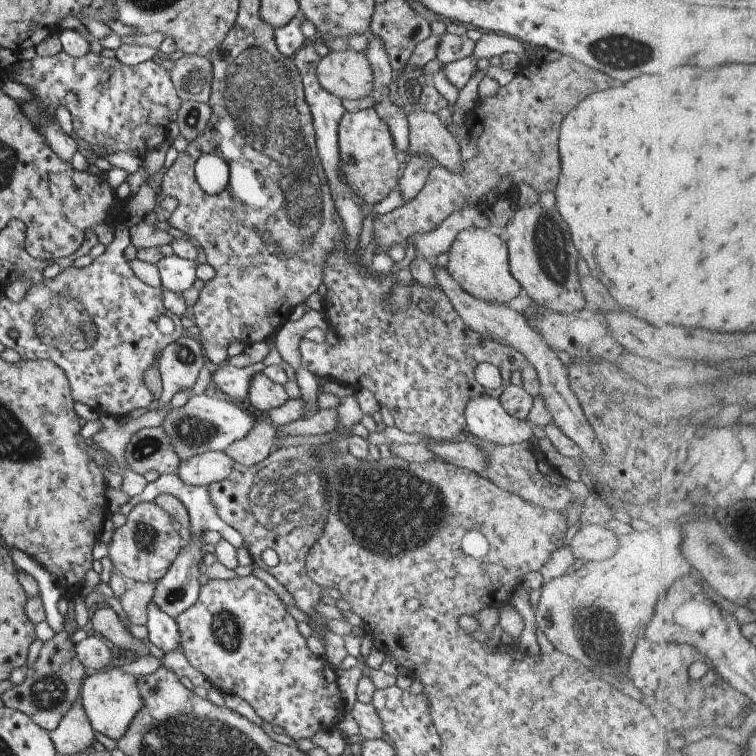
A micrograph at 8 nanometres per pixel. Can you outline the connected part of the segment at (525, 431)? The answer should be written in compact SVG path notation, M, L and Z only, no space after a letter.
M481 394L469 400L463 414L465 435L481 443L497 446L527 443L532 436L528 422L509 417L502 410L498 398Z

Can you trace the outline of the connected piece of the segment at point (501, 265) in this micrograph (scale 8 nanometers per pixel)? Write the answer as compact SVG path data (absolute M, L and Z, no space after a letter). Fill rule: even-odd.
M466 228L455 236L449 246L447 274L459 287L473 298L507 305L513 300L521 286L512 278L508 270L508 253L505 242L486 228Z

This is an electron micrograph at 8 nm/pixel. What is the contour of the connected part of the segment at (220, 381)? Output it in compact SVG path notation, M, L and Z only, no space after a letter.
M226 360L223 364L213 369L213 374L211 374L210 383L233 400L243 400L247 396L249 390L249 382L251 378L257 374L257 372L262 372L262 363L249 364L245 368L235 368L231 366Z

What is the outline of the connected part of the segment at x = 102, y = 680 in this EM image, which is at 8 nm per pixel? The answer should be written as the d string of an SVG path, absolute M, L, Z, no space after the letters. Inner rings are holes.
M120 664L111 665L101 671L89 673L80 683L78 697L90 728L103 736L117 741L128 728L131 720L140 712L143 700L137 690L137 676L125 674Z

